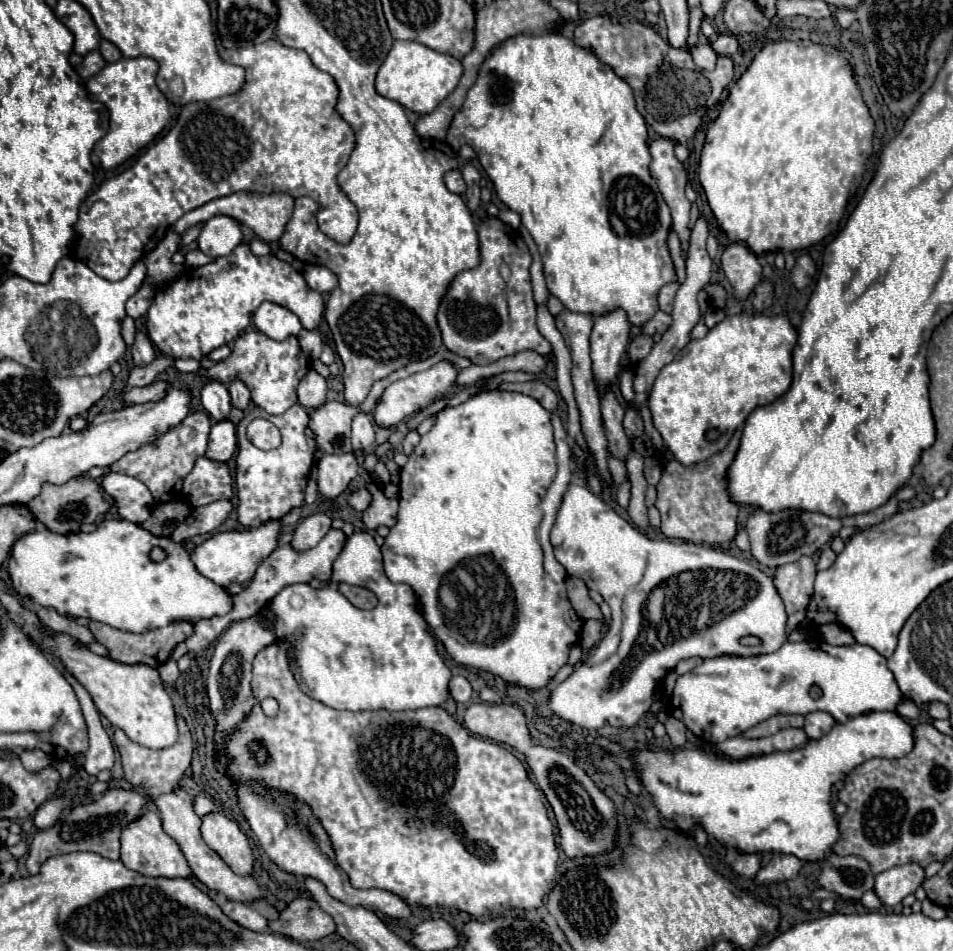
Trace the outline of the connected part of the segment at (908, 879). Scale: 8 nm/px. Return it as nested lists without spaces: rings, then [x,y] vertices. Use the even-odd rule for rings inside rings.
[[[903,864],[889,868],[875,876],[875,894],[887,906],[899,904],[907,894],[913,894],[925,878],[925,872],[917,864]]]

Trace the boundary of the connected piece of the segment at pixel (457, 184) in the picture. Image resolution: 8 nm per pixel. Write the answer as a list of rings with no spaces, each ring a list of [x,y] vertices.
[[[451,170],[451,172],[447,172],[445,174],[445,184],[447,184],[447,188],[451,190],[451,192],[455,192],[455,194],[465,194],[465,180],[463,180],[463,176],[461,176],[461,172],[459,170]]]

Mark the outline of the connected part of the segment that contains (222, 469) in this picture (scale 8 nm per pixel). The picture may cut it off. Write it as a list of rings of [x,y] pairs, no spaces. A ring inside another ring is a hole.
[[[201,456],[183,482],[183,496],[195,508],[217,500],[229,500],[233,496],[233,488],[227,464]]]

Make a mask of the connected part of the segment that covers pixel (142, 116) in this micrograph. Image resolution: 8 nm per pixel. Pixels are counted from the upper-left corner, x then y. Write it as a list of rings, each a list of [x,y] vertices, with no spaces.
[[[147,56],[137,58],[121,58],[117,62],[107,64],[99,74],[89,78],[87,90],[109,108],[111,120],[107,134],[95,144],[93,154],[99,156],[103,168],[115,168],[123,164],[127,158],[135,156],[141,148],[145,148],[171,120],[167,96],[157,88],[157,62]]]

